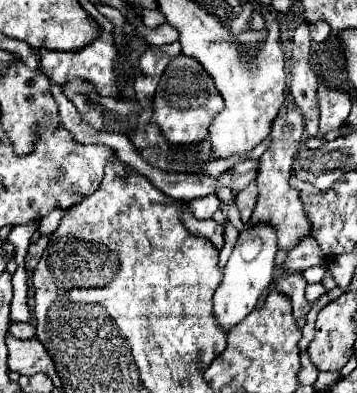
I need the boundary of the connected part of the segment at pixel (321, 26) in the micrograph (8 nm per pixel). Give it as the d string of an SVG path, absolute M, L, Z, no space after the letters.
M310 23L310 33L318 33L312 37L312 41L326 41L330 37L330 25L328 23Z

